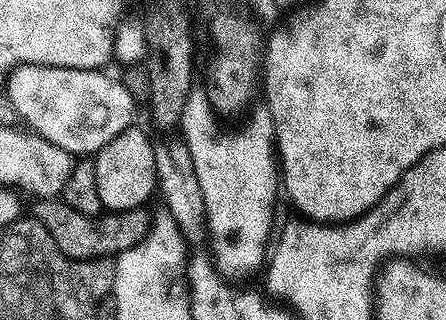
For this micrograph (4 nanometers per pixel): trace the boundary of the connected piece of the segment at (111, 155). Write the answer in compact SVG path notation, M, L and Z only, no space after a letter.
M130 127L123 130L111 143L107 143L95 155L95 164L97 167L97 182L99 183L99 199L106 210L122 213L128 209L140 209L146 204L145 200L153 193L153 188L158 188L159 178L157 167L159 158L157 158L157 149L153 146L153 141L138 127Z

